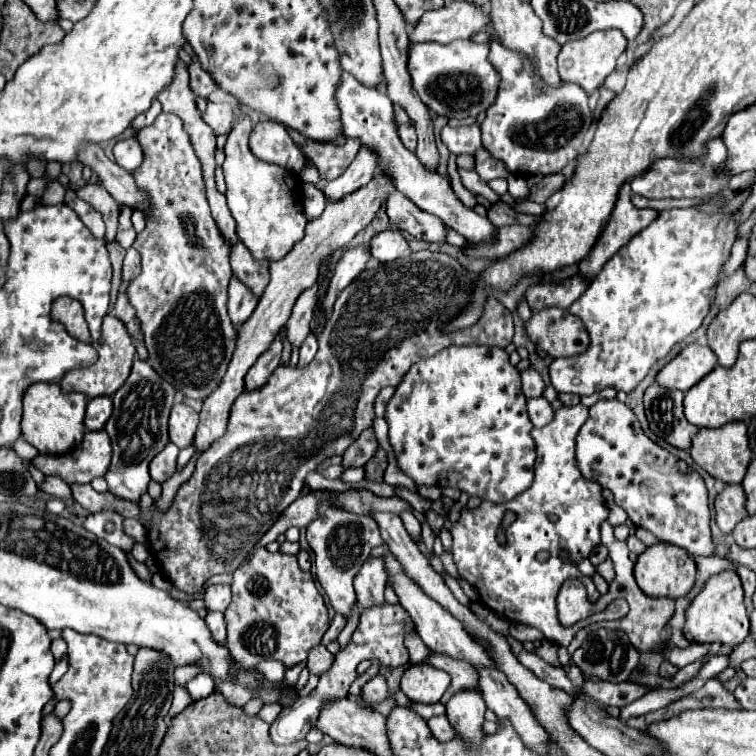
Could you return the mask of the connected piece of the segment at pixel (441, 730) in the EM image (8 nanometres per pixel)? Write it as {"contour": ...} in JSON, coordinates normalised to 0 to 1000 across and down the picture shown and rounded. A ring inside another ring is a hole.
{"contour":[[[589,946],[570,948],[570,951],[565,954],[565,959],[570,962],[570,970],[573,970],[578,978],[583,978],[583,980],[594,980],[594,978],[602,975],[602,964],[597,962],[597,956],[594,956],[594,951],[591,951]]]}

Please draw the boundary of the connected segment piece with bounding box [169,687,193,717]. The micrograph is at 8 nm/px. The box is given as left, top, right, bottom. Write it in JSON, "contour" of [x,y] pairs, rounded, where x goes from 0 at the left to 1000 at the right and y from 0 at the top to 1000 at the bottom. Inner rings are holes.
{"contour":[[[231,909],[231,922],[229,922],[229,933],[224,938],[224,948],[237,946],[253,927],[255,925],[253,925],[253,919],[250,919],[250,914],[245,909]]]}

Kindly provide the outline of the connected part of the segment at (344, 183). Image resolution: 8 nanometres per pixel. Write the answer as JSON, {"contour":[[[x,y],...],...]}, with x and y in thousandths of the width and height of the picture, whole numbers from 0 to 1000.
{"contour":[[[478,194],[478,200],[467,210],[467,216],[459,221],[459,226],[451,234],[430,242],[430,247],[425,250],[427,258],[435,266],[448,266],[454,263],[454,258],[462,258],[478,250],[496,234],[496,216],[499,216],[499,205],[491,197]]]}

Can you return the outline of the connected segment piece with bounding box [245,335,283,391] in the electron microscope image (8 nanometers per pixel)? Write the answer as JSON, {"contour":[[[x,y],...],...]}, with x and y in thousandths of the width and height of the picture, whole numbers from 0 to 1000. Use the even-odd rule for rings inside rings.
{"contour":[[[366,443],[358,459],[351,467],[345,467],[345,472],[324,496],[324,517],[337,517],[353,507],[358,493],[372,483],[372,462],[374,462],[374,443]]]}

